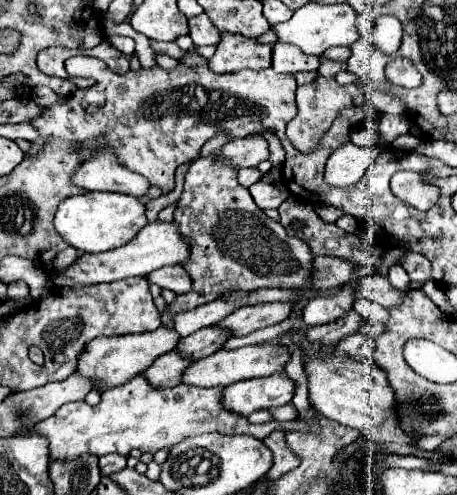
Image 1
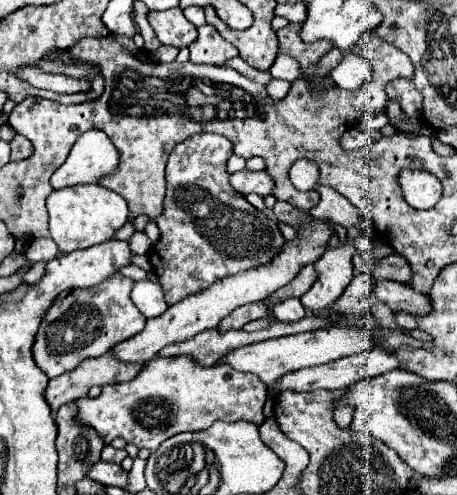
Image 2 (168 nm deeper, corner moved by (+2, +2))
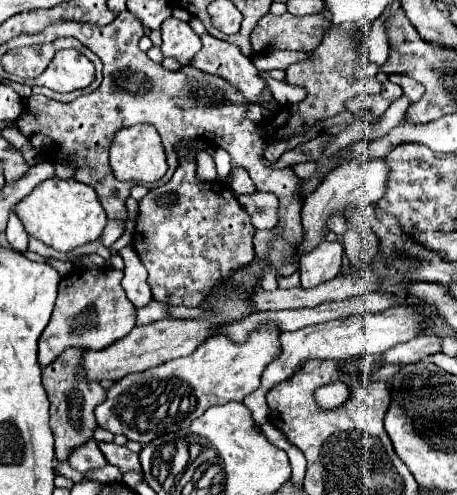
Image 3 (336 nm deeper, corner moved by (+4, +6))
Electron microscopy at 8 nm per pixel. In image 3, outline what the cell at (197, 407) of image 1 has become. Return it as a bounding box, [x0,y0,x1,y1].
[96,322,280,444]

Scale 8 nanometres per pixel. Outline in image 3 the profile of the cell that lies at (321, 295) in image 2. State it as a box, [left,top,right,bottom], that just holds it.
[300,240,344,288]

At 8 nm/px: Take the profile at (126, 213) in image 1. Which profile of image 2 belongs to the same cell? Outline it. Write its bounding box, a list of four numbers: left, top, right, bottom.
[46,184,130,254]

